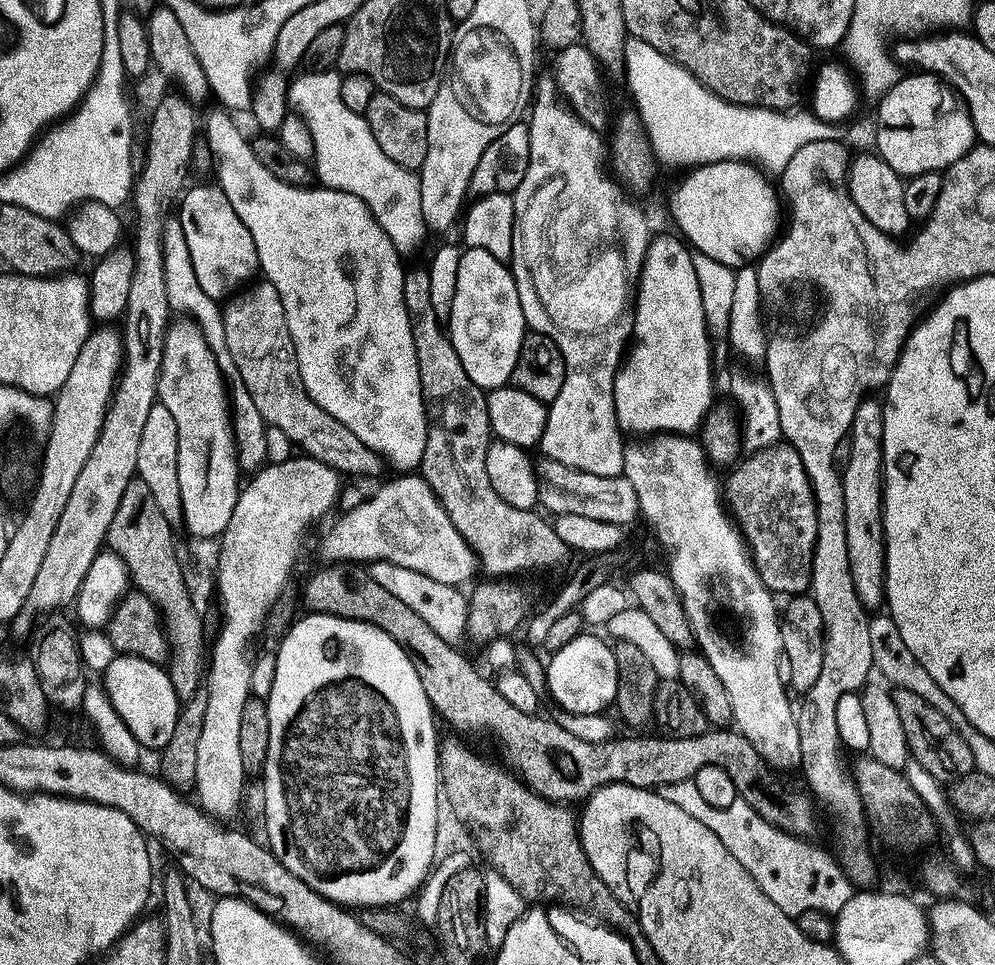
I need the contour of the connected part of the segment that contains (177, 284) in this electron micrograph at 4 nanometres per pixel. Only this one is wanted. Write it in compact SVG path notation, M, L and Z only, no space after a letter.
M169 220L162 224L163 256L166 262L166 288L169 307L180 316L188 317L196 322L205 340L215 354L219 368L225 377L238 377L239 370L228 350L226 332L224 330L223 309L221 305L209 297L198 283L198 276L194 272L193 259L190 258L190 248L186 243L185 230L179 220Z

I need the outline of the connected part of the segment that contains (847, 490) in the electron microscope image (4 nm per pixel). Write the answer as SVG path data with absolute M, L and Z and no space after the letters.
M866 398L854 418L850 437L852 450L850 462L843 469L843 497L846 501L847 553L853 564L860 562L886 562L884 526L884 438L885 422L883 403L876 398Z

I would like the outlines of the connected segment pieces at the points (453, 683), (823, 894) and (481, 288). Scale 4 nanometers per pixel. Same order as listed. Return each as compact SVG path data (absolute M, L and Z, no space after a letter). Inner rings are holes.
M334 562L331 564L326 565L328 567L320 569L318 572L314 573L310 580L306 584L306 588L304 590L304 606L309 613L315 615L327 615L327 616L334 616L340 617L343 620L350 620L350 621L358 621L362 622L363 624L373 624L378 630L382 630L386 634L390 634L390 638L394 638L398 642L398 646L402 646L405 650L408 651L409 656L411 656L412 661L414 662L414 666L418 670L418 678L422 678L422 686L426 690L426 694L430 698L430 702L432 703L432 710L436 713L437 717L441 721L444 720L446 723L449 724L450 727L453 728L453 733L456 734L492 734L497 742L502 746L503 750L506 752L507 758L510 760L511 764L514 766L513 771L521 778L522 782L528 785L529 788L533 791L535 795L542 797L544 800L548 800L552 803L563 803L563 804L574 804L574 801L580 800L579 802L587 801L588 797L590 797L593 793L595 793L598 789L604 788L606 785L612 784L626 784L626 785L634 785L638 786L640 780L638 779L638 742L634 738L626 738L622 740L622 738L615 739L610 742L598 744L598 743L588 743L585 740L581 740L581 738L577 738L571 733L563 730L560 726L556 725L552 718L546 718L546 720L539 720L541 717L536 714L529 714L527 712L523 712L522 710L514 710L514 706L510 706L510 702L506 702L506 698L502 698L502 694L499 690L497 690L495 683L490 679L487 680L486 677L483 676L482 673L479 672L478 669L475 668L474 665L471 664L470 661L467 660L466 657L463 656L461 649L457 647L455 644L448 644L447 642L443 641L442 638L438 636L430 628L429 623L425 621L425 619L420 618L418 614L414 612L414 610L410 609L409 606L406 606L405 603L401 601L399 598L394 598L392 594L389 593L381 585L381 583L376 582L372 577L371 571L367 567L364 567L360 564L353 564L351 562ZM568 761L568 770L563 770L562 762Z
M695 780L666 786L662 794L674 802L674 806L682 806L690 818L698 818L702 826L710 826L710 830L722 838L722 846L726 846L726 850L730 850L730 854L734 854L734 858L746 866L770 902L774 902L774 906L788 916L797 918L806 911L835 914L842 910L842 906L846 906L846 902L850 902L854 885L833 857L832 861L822 849L811 848L807 839L797 838L791 832L776 828L748 804L738 802L729 808L710 806L710 802L698 794Z
M468 248L463 253L452 317L446 327L454 350L458 358L462 358L462 366L466 366L466 374L470 374L474 386L489 393L512 384L512 375L530 329L522 310L516 278L505 261L494 258L494 254L486 250Z

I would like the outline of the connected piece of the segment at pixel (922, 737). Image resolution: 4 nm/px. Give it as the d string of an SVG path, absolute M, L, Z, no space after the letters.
M895 689L892 692L894 706L898 706L898 714L902 718L902 727L906 729L906 742L911 757L920 763L938 781L953 782L966 778L977 771L978 765L974 754L970 754L970 746L966 746L966 738L954 730L950 718L939 710L934 710L926 698L918 698L911 690Z

